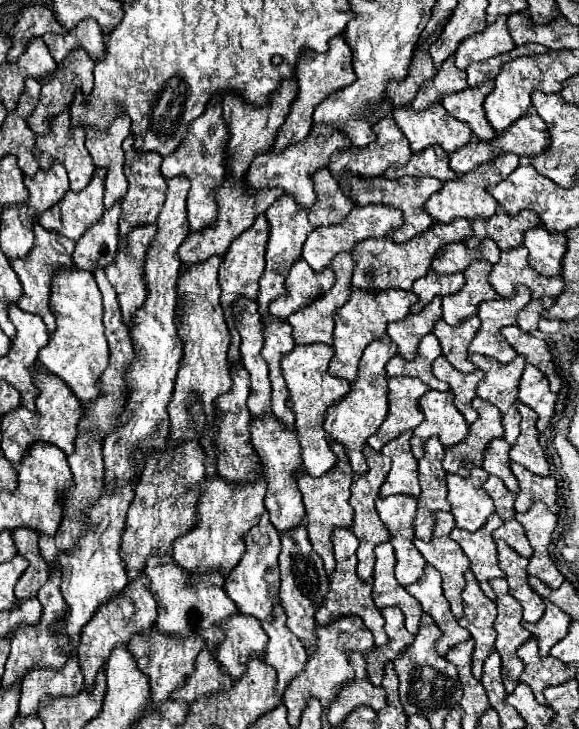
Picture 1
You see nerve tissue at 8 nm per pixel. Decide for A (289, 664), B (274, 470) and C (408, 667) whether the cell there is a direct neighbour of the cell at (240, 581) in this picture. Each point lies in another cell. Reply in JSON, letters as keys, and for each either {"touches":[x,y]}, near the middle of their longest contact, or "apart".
{"A":{"touches":[273,614]},"B":{"touches":[272,523]},"C":"apart"}

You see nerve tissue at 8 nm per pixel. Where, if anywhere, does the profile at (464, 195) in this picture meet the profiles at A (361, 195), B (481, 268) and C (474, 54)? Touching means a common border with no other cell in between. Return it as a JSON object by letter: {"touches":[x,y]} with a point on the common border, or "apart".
{"A":{"touches":[427,200]},"B":"apart","C":"apart"}

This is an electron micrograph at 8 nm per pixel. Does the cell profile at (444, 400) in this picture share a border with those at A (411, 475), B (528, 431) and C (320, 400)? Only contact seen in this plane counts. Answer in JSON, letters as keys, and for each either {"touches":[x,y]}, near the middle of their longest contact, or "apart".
{"A":{"touches":[411,447]},"B":"apart","C":"apart"}

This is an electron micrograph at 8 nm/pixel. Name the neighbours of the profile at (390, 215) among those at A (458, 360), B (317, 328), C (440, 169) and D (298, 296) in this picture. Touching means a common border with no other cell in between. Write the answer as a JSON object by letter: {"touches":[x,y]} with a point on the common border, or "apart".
{"A":"apart","B":{"touches":[337,255]},"C":"apart","D":{"touches":[311,267]}}

